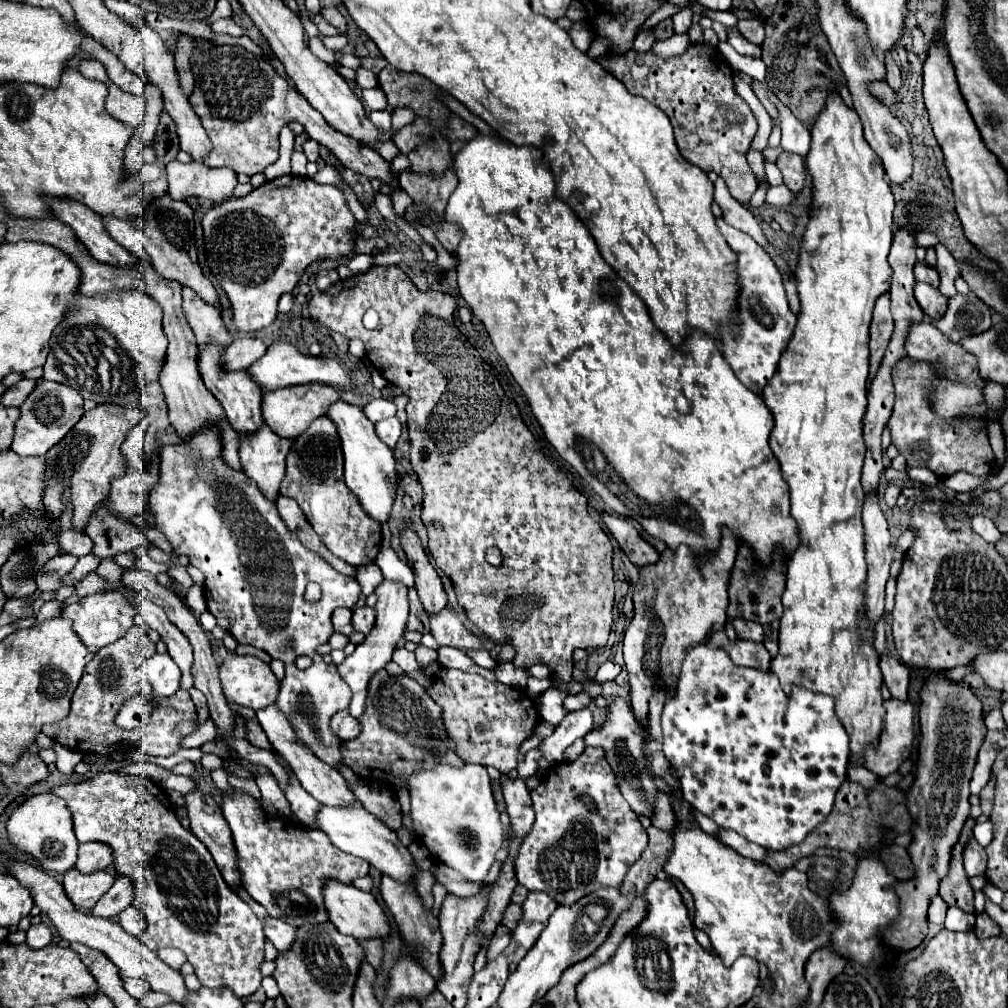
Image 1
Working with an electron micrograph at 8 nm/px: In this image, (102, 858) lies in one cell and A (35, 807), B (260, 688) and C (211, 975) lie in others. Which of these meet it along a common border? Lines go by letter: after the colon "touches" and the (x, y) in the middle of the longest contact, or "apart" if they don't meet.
A: touches (76, 855)
B: apart
C: touches (103, 844)

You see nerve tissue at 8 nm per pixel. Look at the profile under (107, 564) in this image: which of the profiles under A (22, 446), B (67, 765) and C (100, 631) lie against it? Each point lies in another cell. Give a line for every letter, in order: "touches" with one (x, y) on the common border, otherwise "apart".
A: apart
B: apart
C: touches (121, 594)

